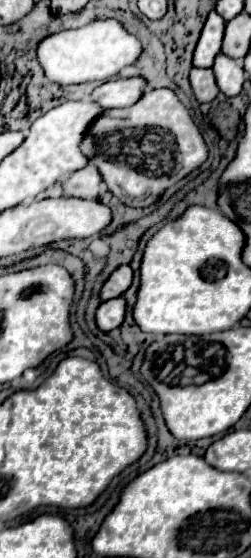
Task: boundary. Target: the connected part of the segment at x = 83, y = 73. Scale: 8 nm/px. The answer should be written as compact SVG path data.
M97 18L81 28L61 30L37 42L37 62L41 64L45 78L61 86L109 80L117 76L125 66L135 64L141 52L141 42L129 34L125 26L115 18Z

